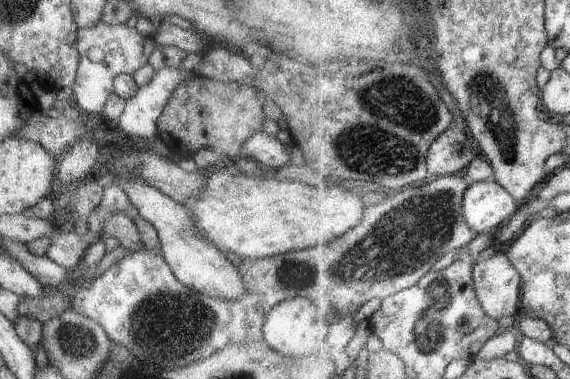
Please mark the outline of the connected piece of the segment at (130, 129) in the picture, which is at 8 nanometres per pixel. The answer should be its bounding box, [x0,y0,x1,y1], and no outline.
[116,67,194,140]

